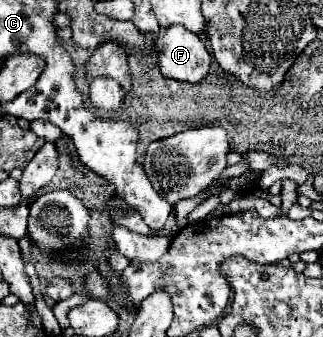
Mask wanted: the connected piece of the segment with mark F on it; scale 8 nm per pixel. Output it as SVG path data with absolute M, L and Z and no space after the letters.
M169 26L165 34L157 36L157 56L159 56L159 70L165 78L183 80L183 82L201 82L211 66L211 54L207 52L205 44L199 40L197 34L185 30L183 26Z

